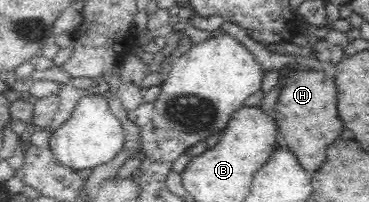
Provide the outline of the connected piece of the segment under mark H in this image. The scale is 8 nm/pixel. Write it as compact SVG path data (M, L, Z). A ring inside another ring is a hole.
M292 67L285 70L280 85L282 92L274 107L274 120L280 137L287 149L298 159L308 176L313 177L316 170L324 164L327 148L338 140L344 124L338 114L337 87L333 78L322 70L296 71Z

